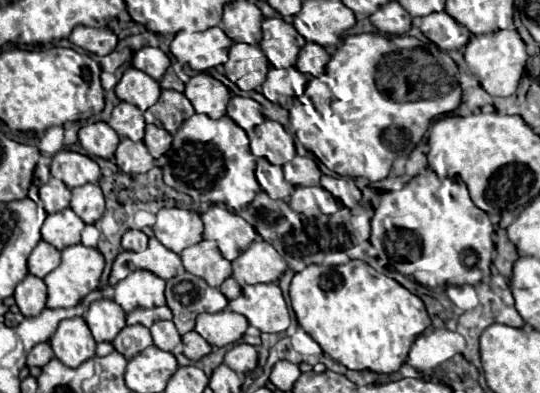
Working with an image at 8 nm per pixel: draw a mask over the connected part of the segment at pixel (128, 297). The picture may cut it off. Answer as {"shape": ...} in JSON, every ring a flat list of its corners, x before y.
{"shape":[[137,270,129,274,115,286,113,300,125,310,131,312,135,308,155,308,165,304,165,282,147,270]]}

